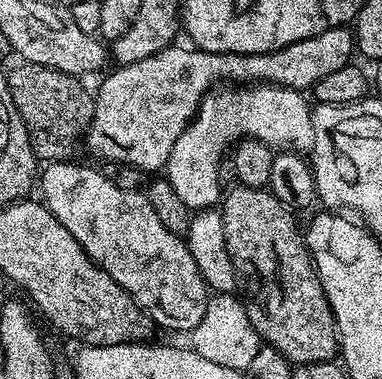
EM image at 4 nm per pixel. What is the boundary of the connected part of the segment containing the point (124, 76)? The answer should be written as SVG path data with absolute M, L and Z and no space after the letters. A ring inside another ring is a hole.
M351 27L331 28L322 30L322 34L314 34L314 38L294 40L282 50L249 56L237 52L201 52L195 46L176 47L166 47L161 52L133 64L113 67L113 72L101 82L100 93L97 91L94 96L92 120L88 123L86 133L88 148L94 155L117 160L120 164L133 164L144 172L156 172L159 168L161 171L168 163L170 150L174 150L174 142L178 142L182 130L186 130L188 123L195 118L200 103L212 91L217 81L231 82L236 86L281 84L284 88L312 90L318 82L322 82L322 78L327 78L329 74L342 70L342 66L353 63L356 37Z

